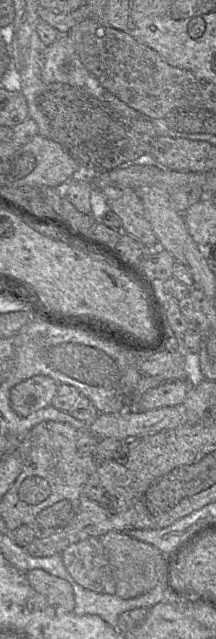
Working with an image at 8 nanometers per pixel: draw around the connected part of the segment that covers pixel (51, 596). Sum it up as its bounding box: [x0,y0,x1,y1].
[25,569,75,612]

